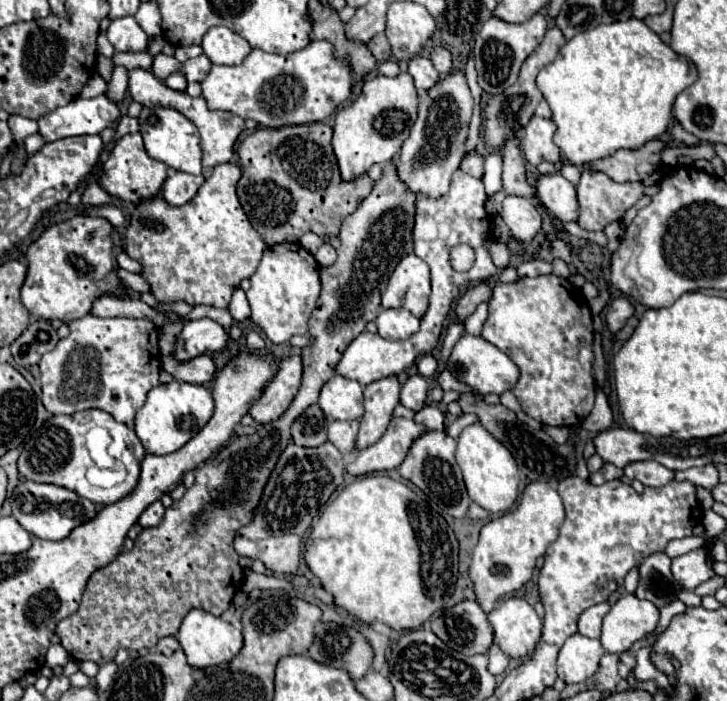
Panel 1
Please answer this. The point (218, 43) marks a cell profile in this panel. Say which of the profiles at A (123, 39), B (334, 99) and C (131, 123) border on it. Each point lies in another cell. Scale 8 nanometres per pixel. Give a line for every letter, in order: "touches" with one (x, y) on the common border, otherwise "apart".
A: apart
B: touches (234, 64)
C: apart

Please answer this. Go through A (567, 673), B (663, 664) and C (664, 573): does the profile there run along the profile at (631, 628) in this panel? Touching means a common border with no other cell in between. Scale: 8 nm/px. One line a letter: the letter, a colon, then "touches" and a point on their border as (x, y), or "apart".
A: touches (602, 645)
B: apart
C: touches (647, 599)

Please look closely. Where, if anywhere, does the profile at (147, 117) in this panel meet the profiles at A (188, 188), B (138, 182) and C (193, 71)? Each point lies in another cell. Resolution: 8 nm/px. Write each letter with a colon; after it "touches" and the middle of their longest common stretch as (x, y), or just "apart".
A: touches (186, 172)
B: touches (150, 155)
C: apart

